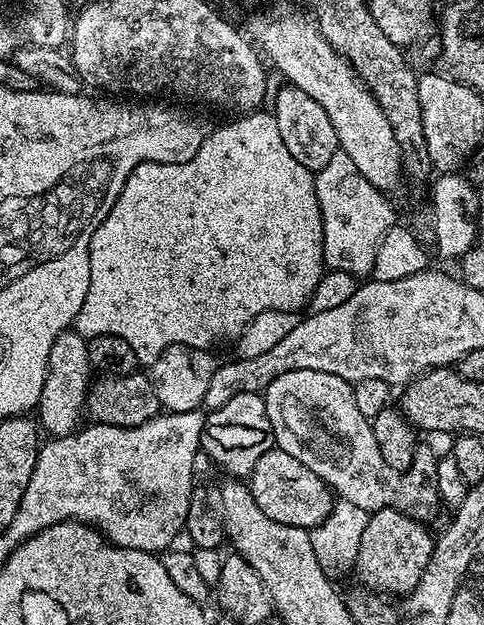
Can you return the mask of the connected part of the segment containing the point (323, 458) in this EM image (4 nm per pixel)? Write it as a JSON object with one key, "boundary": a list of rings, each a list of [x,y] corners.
{"boundary":[[[291,370],[290,373],[279,374],[263,391],[274,445],[291,454],[296,461],[303,462],[340,499],[351,502],[351,506],[359,506],[359,510],[372,513],[378,508],[397,508],[419,521],[429,522],[437,507],[441,508],[443,504],[436,480],[438,453],[433,453],[431,445],[421,442],[417,445],[411,466],[404,472],[387,466],[375,443],[371,420],[359,412],[353,390],[352,383],[322,370]]]}

